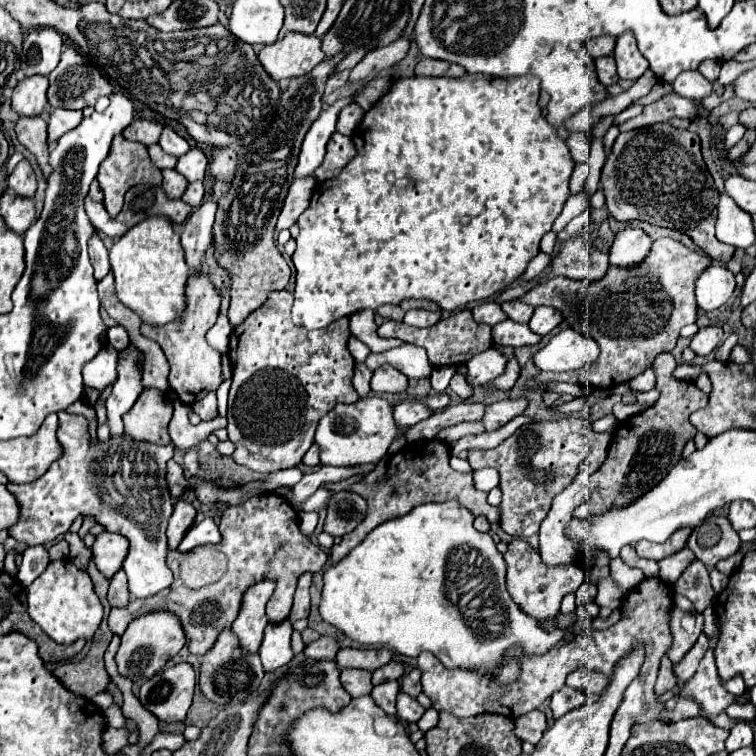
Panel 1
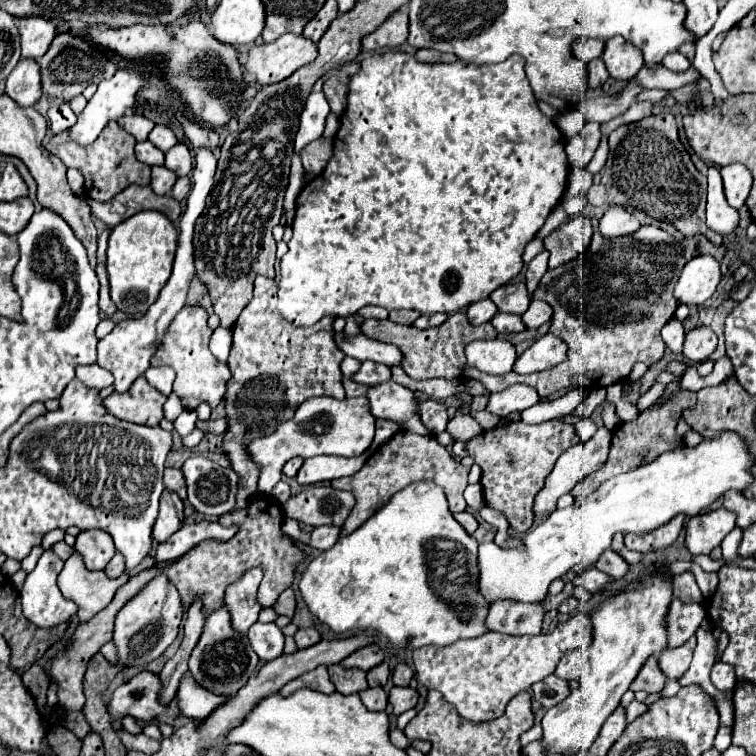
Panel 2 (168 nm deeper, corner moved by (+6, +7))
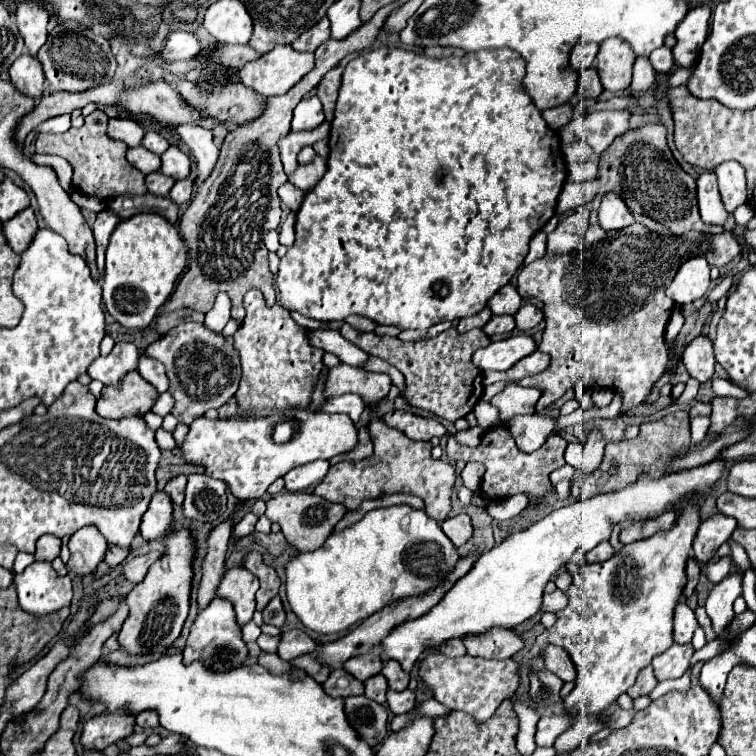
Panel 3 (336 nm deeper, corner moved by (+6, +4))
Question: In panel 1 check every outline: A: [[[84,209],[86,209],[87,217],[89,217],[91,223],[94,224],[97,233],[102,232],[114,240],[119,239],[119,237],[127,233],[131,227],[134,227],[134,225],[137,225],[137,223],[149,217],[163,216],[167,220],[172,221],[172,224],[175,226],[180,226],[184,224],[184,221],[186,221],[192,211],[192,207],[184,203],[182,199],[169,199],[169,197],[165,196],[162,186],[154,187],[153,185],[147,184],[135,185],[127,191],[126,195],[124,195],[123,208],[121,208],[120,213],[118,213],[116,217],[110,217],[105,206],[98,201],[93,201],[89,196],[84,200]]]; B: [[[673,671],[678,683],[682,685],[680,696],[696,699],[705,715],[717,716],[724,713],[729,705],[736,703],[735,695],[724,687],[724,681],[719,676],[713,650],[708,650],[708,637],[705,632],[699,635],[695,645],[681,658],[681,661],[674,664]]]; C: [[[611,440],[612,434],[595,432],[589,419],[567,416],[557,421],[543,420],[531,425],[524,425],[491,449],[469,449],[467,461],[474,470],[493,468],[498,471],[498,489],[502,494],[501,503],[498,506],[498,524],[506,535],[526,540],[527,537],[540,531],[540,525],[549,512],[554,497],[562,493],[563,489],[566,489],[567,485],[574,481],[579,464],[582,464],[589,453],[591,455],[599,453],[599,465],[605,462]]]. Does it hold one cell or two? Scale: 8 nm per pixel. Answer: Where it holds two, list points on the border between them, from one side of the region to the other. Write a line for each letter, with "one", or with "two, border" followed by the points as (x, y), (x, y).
A: one
B: two, border (707, 649), (700, 659), (696, 671), (682, 685)
C: one

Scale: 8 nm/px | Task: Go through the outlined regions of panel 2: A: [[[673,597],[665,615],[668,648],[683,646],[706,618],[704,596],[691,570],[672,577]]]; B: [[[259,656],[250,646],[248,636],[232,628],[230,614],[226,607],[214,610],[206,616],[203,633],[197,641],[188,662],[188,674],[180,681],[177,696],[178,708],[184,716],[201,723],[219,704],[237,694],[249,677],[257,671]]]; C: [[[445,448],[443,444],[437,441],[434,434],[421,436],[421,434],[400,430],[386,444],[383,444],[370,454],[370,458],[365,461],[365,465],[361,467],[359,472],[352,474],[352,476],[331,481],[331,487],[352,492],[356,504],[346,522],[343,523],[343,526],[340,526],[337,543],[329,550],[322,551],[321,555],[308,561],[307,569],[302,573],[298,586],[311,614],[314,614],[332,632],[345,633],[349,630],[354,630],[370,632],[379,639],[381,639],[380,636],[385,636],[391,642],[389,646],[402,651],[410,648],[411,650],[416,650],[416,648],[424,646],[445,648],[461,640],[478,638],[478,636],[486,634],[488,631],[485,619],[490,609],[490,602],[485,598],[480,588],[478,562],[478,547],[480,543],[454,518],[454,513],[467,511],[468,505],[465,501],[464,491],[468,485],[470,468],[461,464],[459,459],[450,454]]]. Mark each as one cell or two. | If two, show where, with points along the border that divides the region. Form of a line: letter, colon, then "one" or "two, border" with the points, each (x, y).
A: two, border (673, 597), (675, 596), (687, 603), (702, 603)
B: two, border (188, 674), (197, 684), (202, 685), (212, 693), (223, 695), (226, 698)
C: two, border (453, 513), (444, 492), (436, 483), (417, 480), (399, 491), (367, 521), (338, 539)

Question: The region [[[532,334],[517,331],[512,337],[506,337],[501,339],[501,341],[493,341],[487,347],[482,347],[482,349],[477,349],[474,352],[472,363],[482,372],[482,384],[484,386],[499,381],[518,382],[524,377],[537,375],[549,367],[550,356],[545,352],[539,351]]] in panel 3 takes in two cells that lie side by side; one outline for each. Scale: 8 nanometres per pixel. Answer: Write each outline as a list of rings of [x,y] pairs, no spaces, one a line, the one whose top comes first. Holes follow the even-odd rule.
[[[516,332],[512,337],[506,337],[501,341],[493,341],[487,347],[477,349],[472,357],[474,363],[481,372],[507,371],[513,365],[521,361],[538,349],[538,345],[532,337],[533,333]]]
[[[538,348],[534,353],[531,353],[531,355],[523,357],[521,361],[517,362],[516,365],[513,365],[513,367],[507,371],[487,370],[482,372],[482,384],[488,386],[499,381],[518,382],[524,377],[543,372],[543,370],[549,367],[549,364],[550,356],[545,352],[539,351]]]

